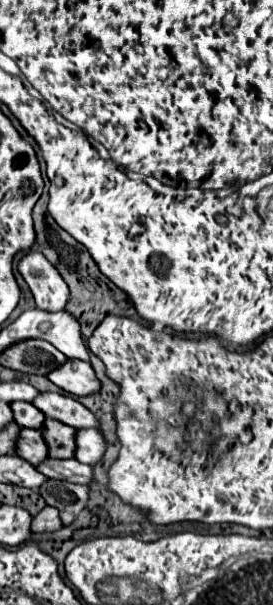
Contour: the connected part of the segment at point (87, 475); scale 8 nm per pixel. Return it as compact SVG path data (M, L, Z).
M45 458L37 470L47 476L47 478L55 478L55 480L69 480L75 484L89 484L93 478L93 468L81 462L75 462L75 458L71 460L55 460L55 458Z

